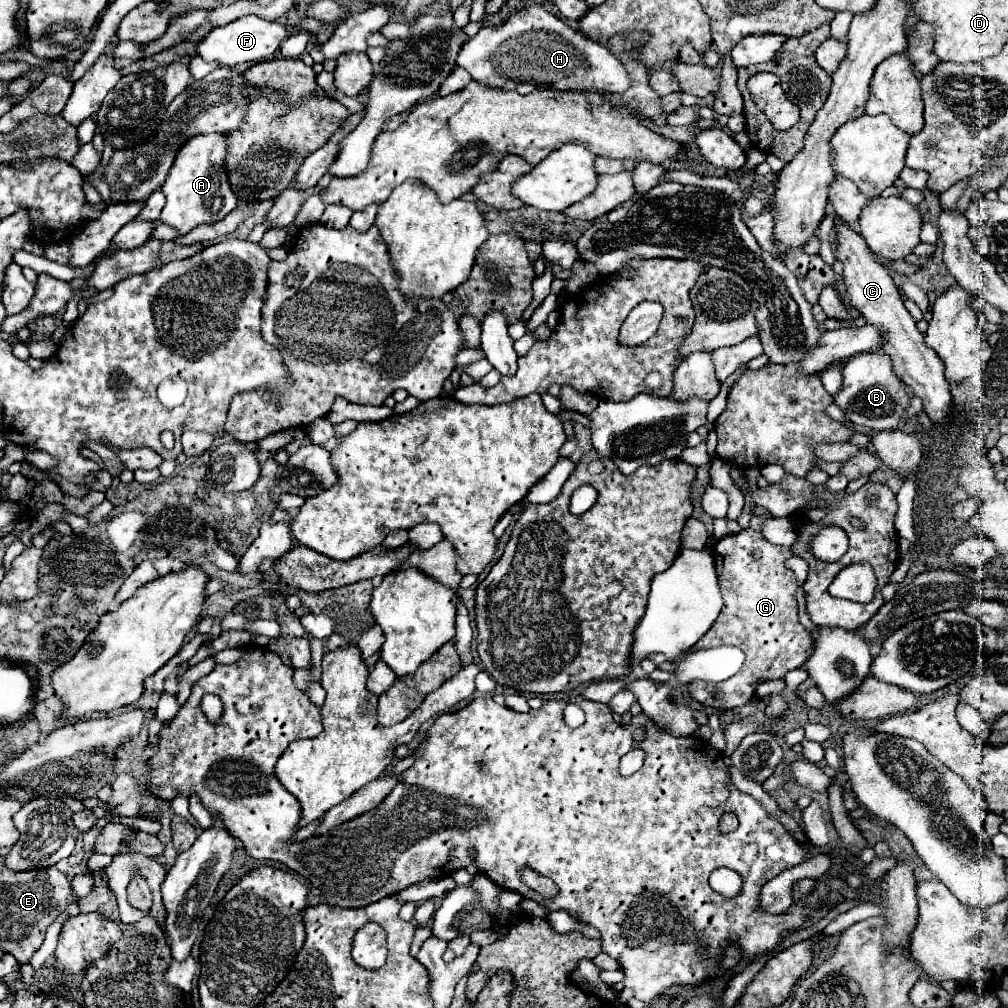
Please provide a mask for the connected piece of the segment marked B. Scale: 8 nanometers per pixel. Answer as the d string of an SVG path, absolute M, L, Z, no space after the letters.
M859 353L847 361L843 367L841 389L837 391L835 405L845 413L847 423L861 425L873 431L895 429L903 423L903 411L909 407L911 393L909 387L893 373L893 365L889 355L875 353Z

